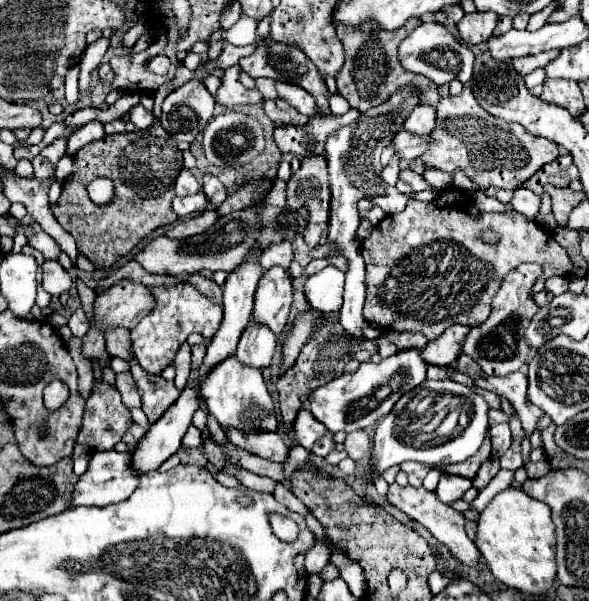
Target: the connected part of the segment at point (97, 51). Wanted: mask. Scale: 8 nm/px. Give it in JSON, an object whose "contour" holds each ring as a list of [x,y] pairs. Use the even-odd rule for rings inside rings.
{"contour":[[[101,37],[91,47],[85,49],[85,53],[81,57],[81,63],[79,63],[79,69],[81,69],[81,73],[79,73],[79,95],[81,97],[87,93],[87,89],[91,85],[91,71],[101,65],[107,49],[109,49],[109,39],[107,37]]]}

